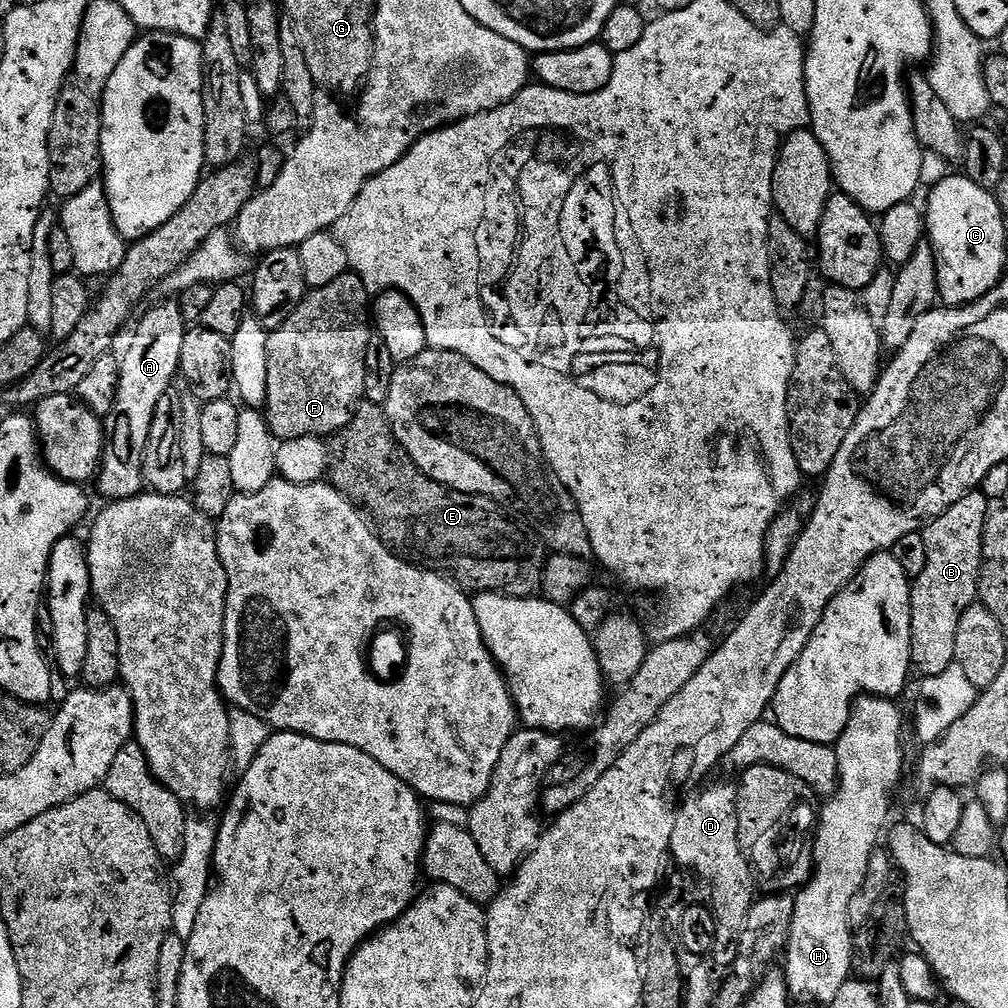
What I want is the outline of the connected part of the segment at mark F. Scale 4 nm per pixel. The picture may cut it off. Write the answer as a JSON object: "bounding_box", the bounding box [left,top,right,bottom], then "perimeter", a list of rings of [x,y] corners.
{"bounding_box":[266,270,374,441],"perimeter":[[[349,270],[342,278],[334,278],[330,286],[311,289],[304,301],[282,322],[282,326],[268,333],[266,354],[270,362],[268,375],[268,429],[277,441],[319,436],[331,438],[342,431],[355,416],[364,400],[366,386],[366,350],[374,335],[370,323],[370,294],[355,272]]]}

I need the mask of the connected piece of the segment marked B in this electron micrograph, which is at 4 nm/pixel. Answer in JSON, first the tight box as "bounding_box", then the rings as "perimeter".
{"bounding_box":[911,490,990,677],"perimeter":[[[980,490],[967,492],[923,529],[926,542],[926,570],[911,581],[912,666],[921,677],[942,674],[955,665],[955,635],[962,614],[977,603],[978,578],[982,562],[982,534],[990,501]]]}

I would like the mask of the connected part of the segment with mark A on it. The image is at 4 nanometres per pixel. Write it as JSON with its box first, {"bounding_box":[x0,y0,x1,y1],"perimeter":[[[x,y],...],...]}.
{"bounding_box":[98,303,186,501],"perimeter":[[[179,303],[160,304],[152,308],[140,320],[136,328],[136,337],[128,344],[124,356],[119,357],[120,381],[118,382],[118,398],[114,402],[114,410],[103,421],[104,425],[104,456],[100,460],[98,481],[100,492],[105,496],[105,501],[129,500],[131,496],[139,496],[146,488],[146,460],[144,455],[149,455],[150,441],[153,439],[152,423],[156,420],[156,411],[168,392],[168,387],[178,380],[180,359],[182,358],[182,342],[186,331],[186,321]]]}

